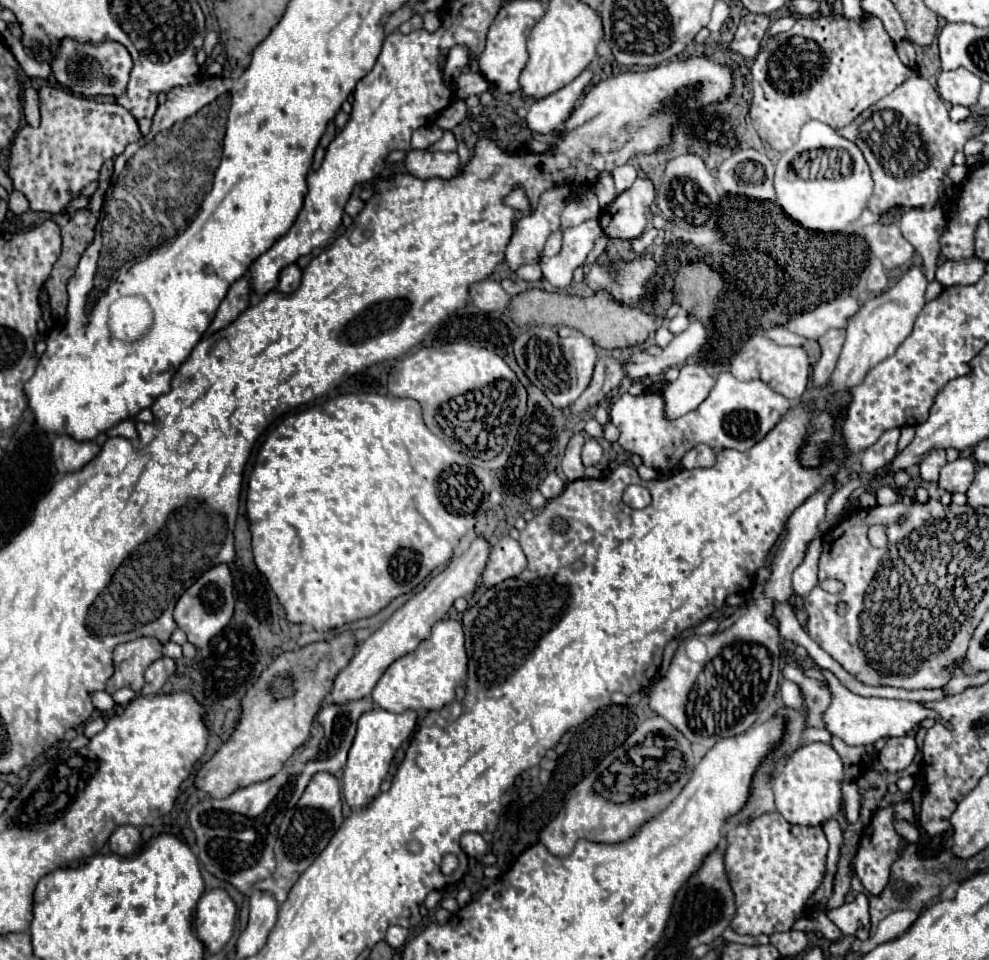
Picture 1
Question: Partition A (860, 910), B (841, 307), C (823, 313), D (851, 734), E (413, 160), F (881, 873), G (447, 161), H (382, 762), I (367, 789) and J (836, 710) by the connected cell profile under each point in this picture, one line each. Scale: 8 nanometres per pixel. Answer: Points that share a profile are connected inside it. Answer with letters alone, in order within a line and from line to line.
A
B C
D J
E G
F
H I

